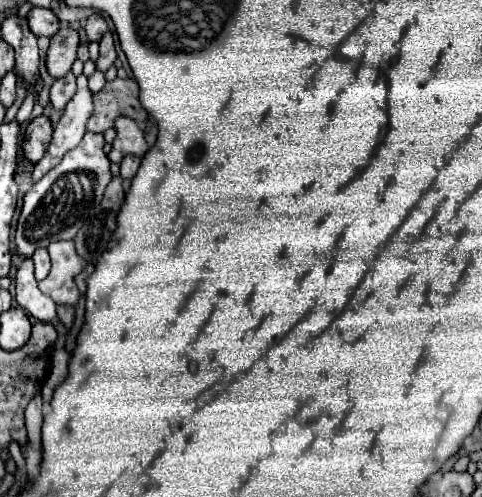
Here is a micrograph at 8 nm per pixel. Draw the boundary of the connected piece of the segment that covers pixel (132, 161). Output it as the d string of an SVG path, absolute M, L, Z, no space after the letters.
M127 155L127 157L121 161L121 179L133 179L133 175L135 175L137 169L139 169L139 163L141 163L139 157Z

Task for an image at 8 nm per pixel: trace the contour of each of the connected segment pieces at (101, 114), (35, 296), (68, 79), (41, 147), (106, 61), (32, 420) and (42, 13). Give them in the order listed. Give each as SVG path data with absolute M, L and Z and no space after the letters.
M113 79L101 93L93 95L95 113L91 115L87 129L93 133L103 133L113 127L119 115L127 115L137 123L149 119L149 113L139 103L139 89L135 79Z
M25 257L21 267L17 269L15 277L15 287L17 287L17 303L35 319L39 321L53 321L57 317L57 305L51 297L43 295L37 287L37 281L33 277L33 267L31 267L31 257Z
M67 73L61 79L55 79L53 87L51 87L51 105L57 111L63 111L67 101L75 95L75 75Z
M41 115L33 121L29 121L27 133L25 133L25 143L23 143L23 153L31 163L37 163L45 155L47 143L51 143L51 135L53 135L53 125L51 125L49 117Z
M107 31L107 33L103 35L103 39L101 39L99 45L101 45L101 55L99 55L99 59L97 59L97 71L103 71L103 73L105 73L105 71L115 63L115 59L117 59L111 31Z
M37 393L33 397L33 401L27 405L25 409L25 423L27 423L27 433L29 433L29 445L35 451L41 451L41 439L39 439L39 431L41 431L41 423L43 423L43 401L41 395Z
M33 7L27 21L37 37L53 37L59 31L59 19L53 15L51 9L45 7Z

